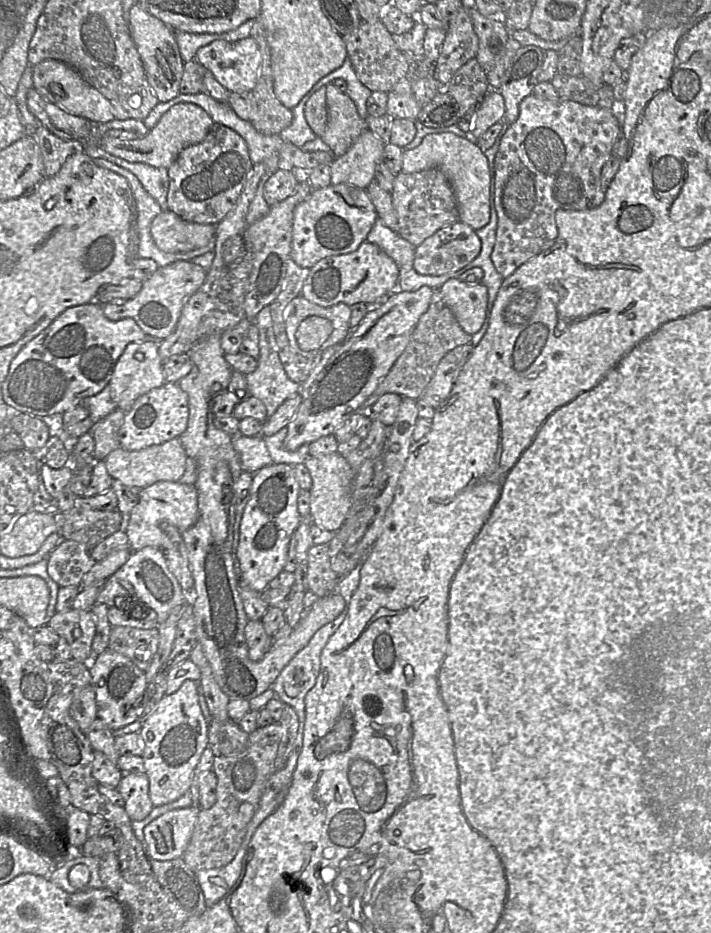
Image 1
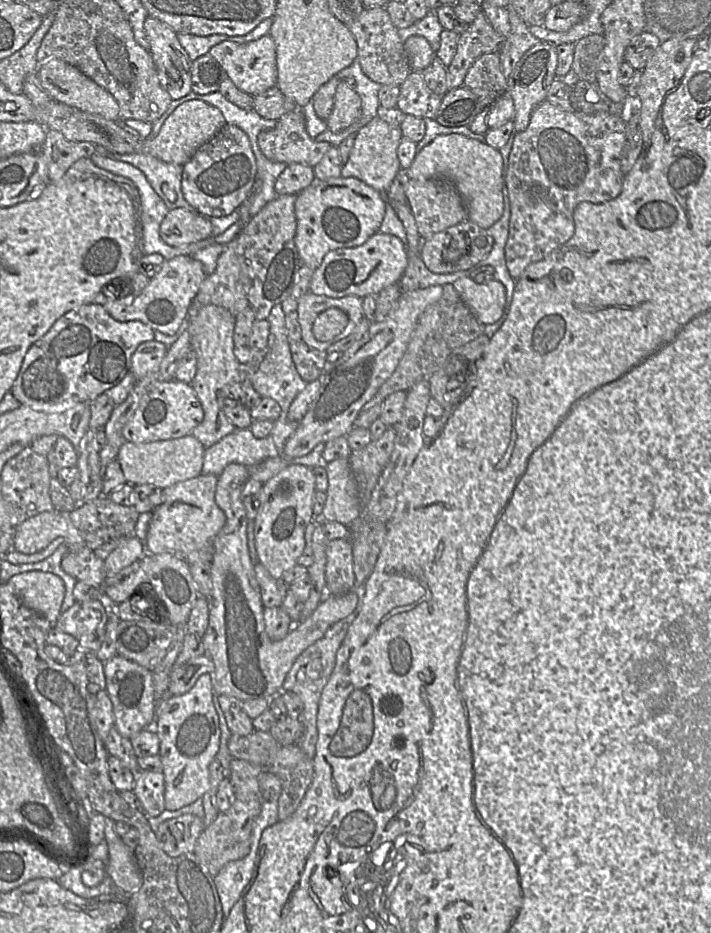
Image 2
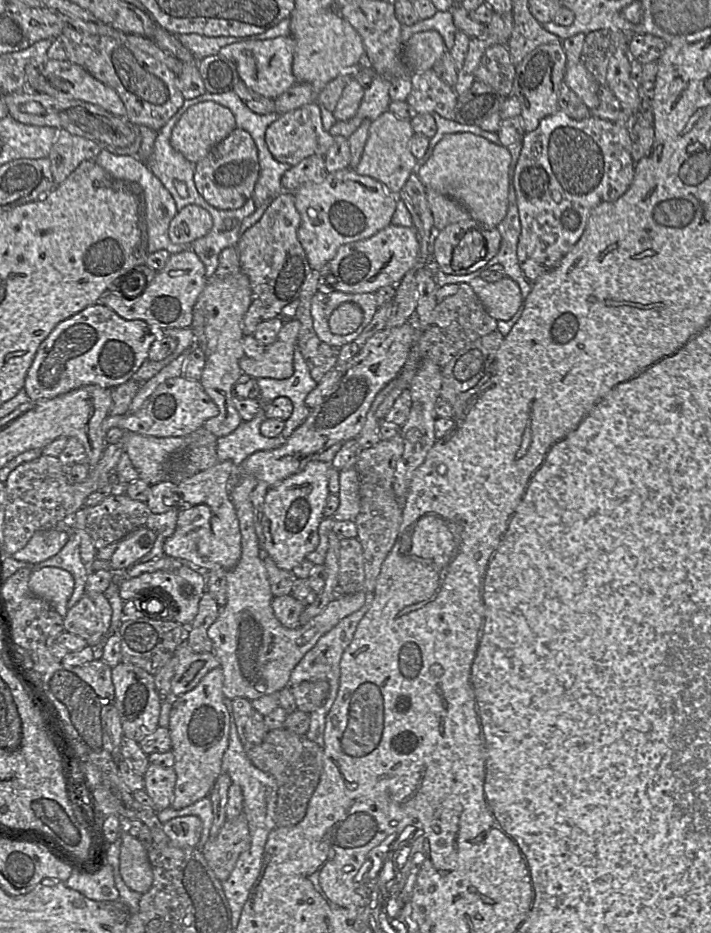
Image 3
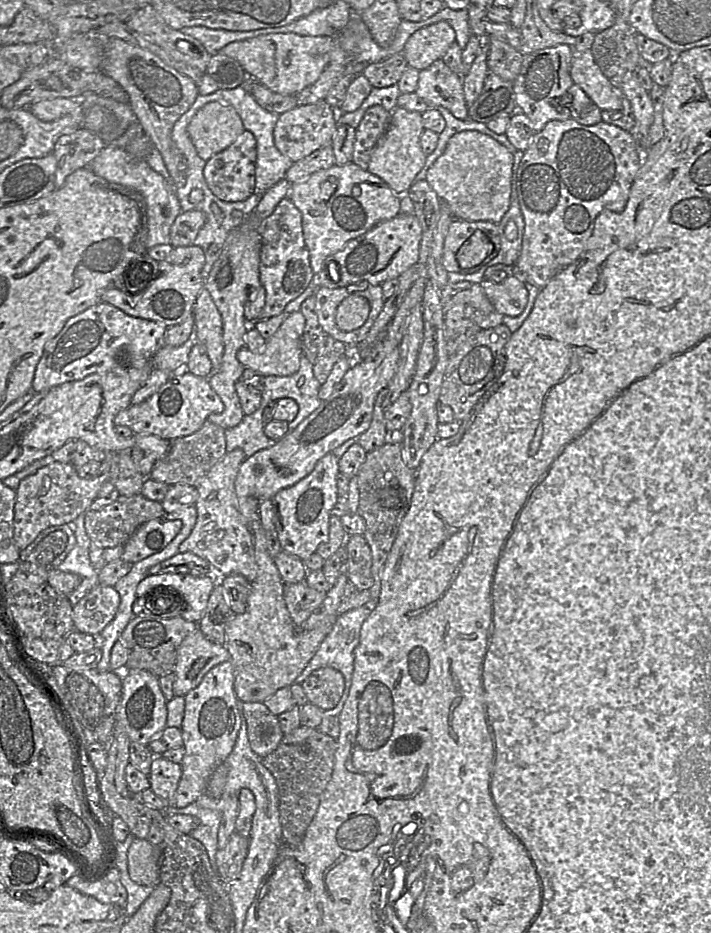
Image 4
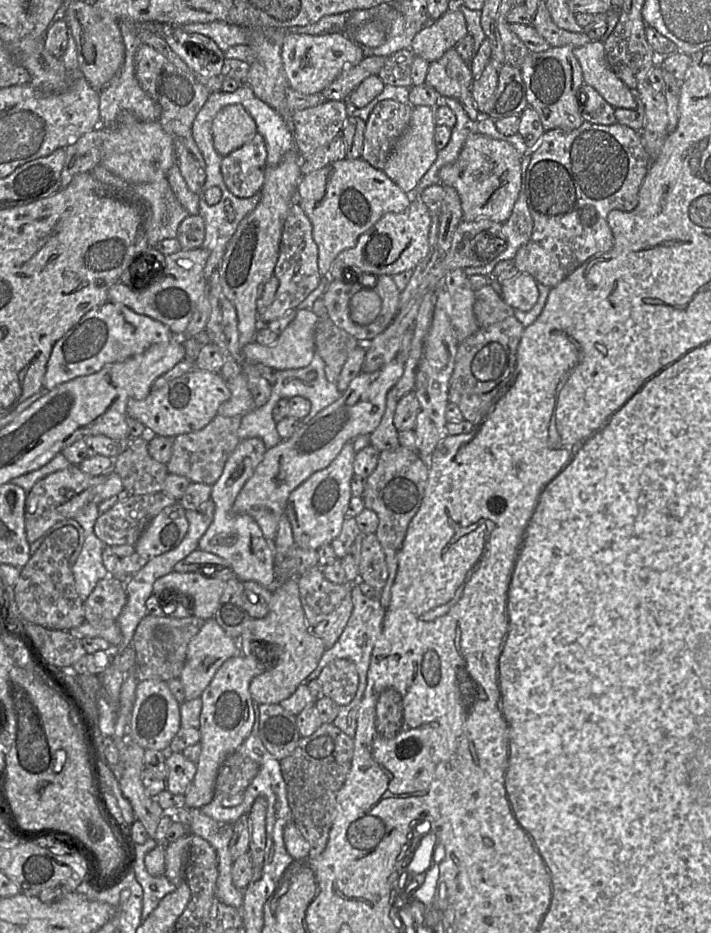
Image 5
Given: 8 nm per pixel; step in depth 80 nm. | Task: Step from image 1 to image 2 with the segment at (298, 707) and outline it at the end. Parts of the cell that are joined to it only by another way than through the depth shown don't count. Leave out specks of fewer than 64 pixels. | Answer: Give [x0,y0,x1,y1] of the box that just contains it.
[281,611,357,758]

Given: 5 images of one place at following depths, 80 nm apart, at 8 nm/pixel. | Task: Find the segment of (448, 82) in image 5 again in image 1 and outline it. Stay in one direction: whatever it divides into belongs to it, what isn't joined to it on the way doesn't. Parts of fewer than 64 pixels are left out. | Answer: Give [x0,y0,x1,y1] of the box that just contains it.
[386,77,423,119]

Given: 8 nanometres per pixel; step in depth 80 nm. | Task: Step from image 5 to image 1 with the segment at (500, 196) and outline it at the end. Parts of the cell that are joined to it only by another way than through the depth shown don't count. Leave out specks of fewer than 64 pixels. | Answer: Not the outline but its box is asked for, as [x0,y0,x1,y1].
[403,133,492,230]

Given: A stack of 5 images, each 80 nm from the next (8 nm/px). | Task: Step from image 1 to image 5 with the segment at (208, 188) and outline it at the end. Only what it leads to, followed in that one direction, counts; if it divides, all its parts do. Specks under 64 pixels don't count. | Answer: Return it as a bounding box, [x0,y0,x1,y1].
[221,133,267,198]

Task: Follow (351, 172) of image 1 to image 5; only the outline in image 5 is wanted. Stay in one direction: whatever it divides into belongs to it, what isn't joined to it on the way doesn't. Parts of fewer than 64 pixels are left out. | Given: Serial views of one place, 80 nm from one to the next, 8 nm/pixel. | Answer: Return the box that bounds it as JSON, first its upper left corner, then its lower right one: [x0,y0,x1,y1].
[383,107,439,193]

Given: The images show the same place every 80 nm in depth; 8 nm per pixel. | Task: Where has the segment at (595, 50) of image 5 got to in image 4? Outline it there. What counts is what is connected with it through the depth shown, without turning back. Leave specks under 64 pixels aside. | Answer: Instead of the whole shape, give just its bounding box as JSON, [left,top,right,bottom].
[570,49,630,111]

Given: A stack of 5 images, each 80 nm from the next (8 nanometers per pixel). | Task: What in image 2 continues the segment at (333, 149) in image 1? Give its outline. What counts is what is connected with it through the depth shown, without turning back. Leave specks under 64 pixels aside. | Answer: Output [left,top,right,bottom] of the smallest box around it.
[327,82,361,132]

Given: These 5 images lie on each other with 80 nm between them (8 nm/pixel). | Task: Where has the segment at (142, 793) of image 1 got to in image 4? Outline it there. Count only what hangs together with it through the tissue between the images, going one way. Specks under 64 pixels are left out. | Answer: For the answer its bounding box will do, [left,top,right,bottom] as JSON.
[148,756,181,800]

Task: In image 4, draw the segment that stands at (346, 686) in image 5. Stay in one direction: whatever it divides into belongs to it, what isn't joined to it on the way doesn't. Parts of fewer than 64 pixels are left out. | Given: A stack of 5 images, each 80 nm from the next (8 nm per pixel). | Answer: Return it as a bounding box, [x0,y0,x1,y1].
[300,667,345,711]

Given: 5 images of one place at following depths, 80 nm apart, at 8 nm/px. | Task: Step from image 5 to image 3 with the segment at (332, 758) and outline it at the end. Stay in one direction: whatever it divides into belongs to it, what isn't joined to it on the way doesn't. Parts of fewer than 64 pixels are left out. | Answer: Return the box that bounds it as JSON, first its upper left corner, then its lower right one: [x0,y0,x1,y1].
[246,728,324,827]

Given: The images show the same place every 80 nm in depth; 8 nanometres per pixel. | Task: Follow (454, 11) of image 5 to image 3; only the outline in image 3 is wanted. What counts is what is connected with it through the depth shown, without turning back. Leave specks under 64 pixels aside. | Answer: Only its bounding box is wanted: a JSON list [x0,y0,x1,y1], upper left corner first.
[404,30,445,72]

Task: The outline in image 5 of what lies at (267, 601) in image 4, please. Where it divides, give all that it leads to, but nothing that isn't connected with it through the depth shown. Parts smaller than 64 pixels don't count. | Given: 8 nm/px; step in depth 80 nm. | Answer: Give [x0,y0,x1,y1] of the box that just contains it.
[240,579,326,704]

